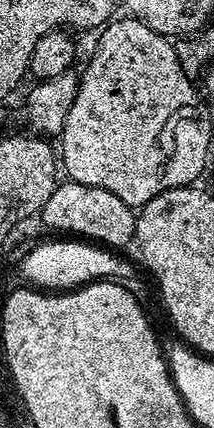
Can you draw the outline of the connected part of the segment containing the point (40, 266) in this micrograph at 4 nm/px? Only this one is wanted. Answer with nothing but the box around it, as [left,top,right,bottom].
[20,239,133,293]

